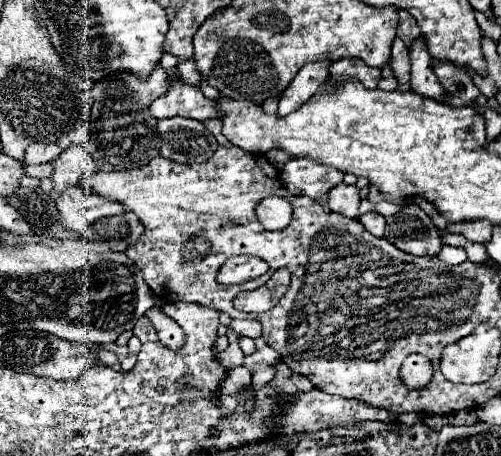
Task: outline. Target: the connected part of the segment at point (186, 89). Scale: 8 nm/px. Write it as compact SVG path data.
M183 81L171 83L169 85L169 93L165 93L165 97L159 97L157 101L153 101L153 105L149 107L149 113L153 113L153 117L163 119L163 117L173 117L173 115L181 115L181 117L191 117L191 119L199 119L199 121L207 121L207 119L223 119L221 109L217 109L215 101L207 99L197 87L191 87Z

